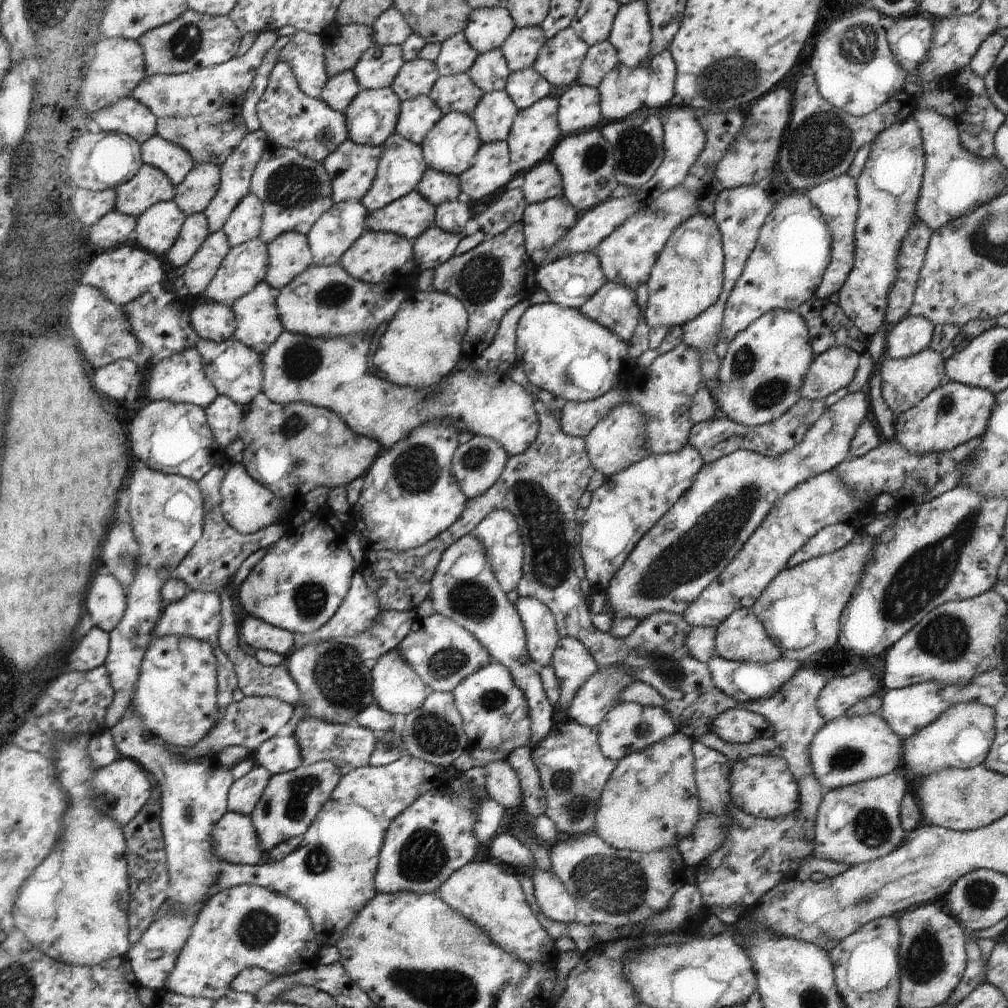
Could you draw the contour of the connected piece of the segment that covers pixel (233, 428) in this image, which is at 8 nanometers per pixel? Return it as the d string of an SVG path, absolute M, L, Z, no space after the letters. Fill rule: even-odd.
M218 395L212 404L205 408L205 413L209 427L217 434L218 444L222 448L227 447L237 434L240 420L244 417L241 405L226 395Z

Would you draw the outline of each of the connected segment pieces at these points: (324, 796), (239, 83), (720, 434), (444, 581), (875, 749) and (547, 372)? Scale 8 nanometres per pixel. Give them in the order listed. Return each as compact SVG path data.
M328 761L302 765L293 771L271 775L256 808L250 814L265 857L280 843L303 836L338 786L340 777L338 767Z
M277 31L258 33L248 52L217 65L177 75L146 75L132 91L132 97L147 106L157 117L189 117L210 114L227 107L239 109L264 55L274 46L278 37Z
M799 398L798 402L791 406L780 418L755 427L747 427L728 418L699 422L689 430L688 444L700 453L702 460L706 463L717 461L734 451L741 451L742 449L765 457L780 456L786 451L791 451L804 438L805 431L810 427L809 422L812 422L812 418L808 418L808 416L816 416L814 410L817 407L823 407L822 412L824 412L824 401L809 401Z
M472 533L455 540L444 550L430 581L429 597L432 606L438 614L450 618L473 634L474 638L477 638L478 642L492 655L492 658L510 671L516 686L526 697L531 720L532 746L538 746L539 742L544 740L552 730L556 708L544 692L540 675L532 668L532 660L527 651L525 630L516 607L502 590L490 564L471 581L458 580L450 574L452 565L459 556L473 552L485 554L486 549Z
M880 714L842 715L826 723L810 741L812 770L821 786L826 786L830 791L883 777L902 764L903 740Z
M552 302L530 305L518 321L516 336L515 366L524 370L530 384L552 393L561 403L583 403L597 399L616 387L625 388L635 380L640 371L638 362L628 354L626 342L582 314L580 309L563 307Z

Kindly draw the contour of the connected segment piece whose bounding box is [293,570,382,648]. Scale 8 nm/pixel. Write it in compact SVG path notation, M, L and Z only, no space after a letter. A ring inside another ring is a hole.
M357 570L336 614L314 632L294 633L293 645L299 648L340 636L359 635L375 623L376 617L381 612L378 597L368 588L363 574Z

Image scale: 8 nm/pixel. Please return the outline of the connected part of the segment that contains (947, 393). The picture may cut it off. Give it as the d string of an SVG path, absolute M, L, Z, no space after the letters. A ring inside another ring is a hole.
M945 380L943 384L934 388L928 396L925 396L914 407L895 417L894 440L898 441L912 454L917 455L939 453L956 448L988 432L987 424L995 402L995 394L989 390Z

